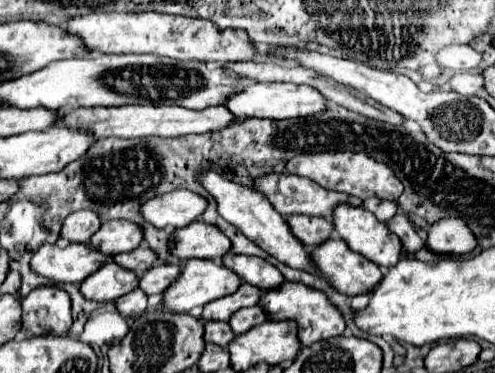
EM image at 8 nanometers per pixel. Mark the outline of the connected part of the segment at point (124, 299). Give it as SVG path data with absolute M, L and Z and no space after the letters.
M139 288L137 290L131 290L125 296L121 296L121 298L115 300L115 308L123 316L139 316L147 308L147 296Z

